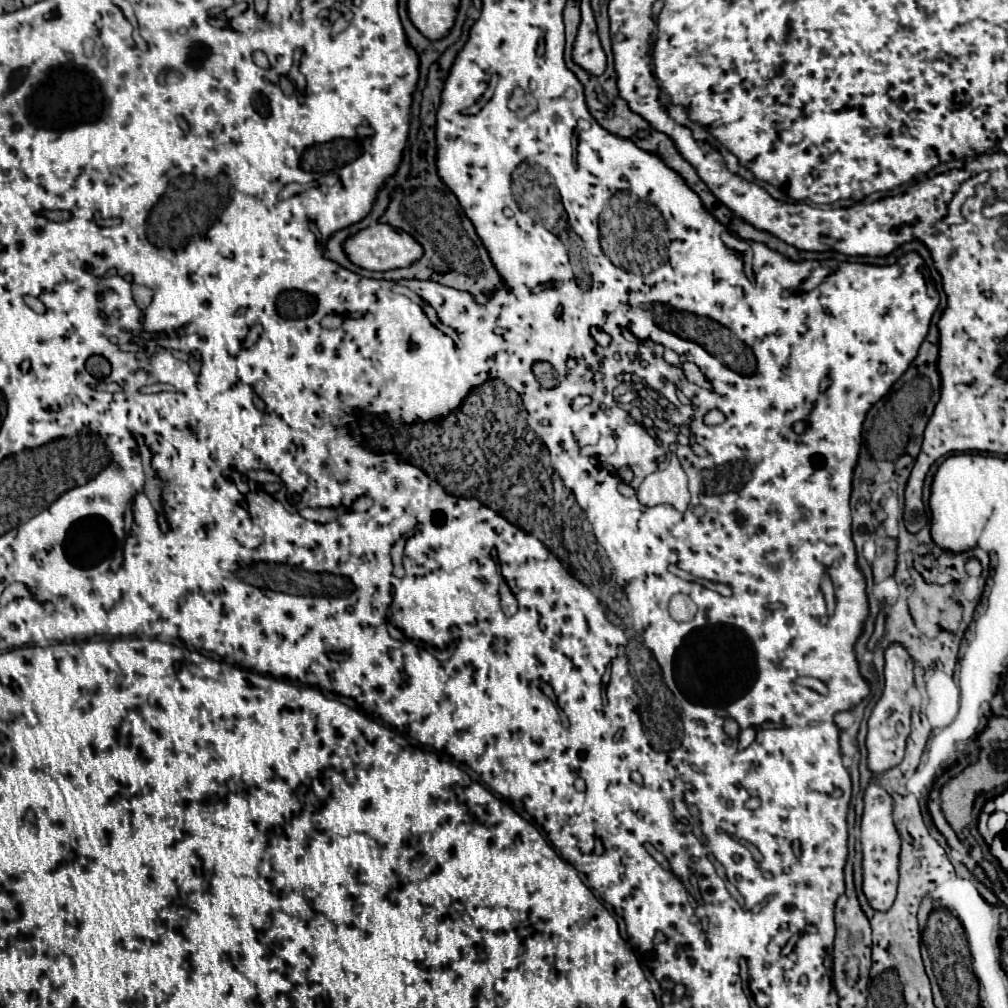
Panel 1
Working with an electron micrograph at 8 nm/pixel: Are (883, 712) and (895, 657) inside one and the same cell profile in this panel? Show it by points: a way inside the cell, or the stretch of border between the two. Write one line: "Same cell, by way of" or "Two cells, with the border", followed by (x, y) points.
Same cell, by way of (899, 687)

